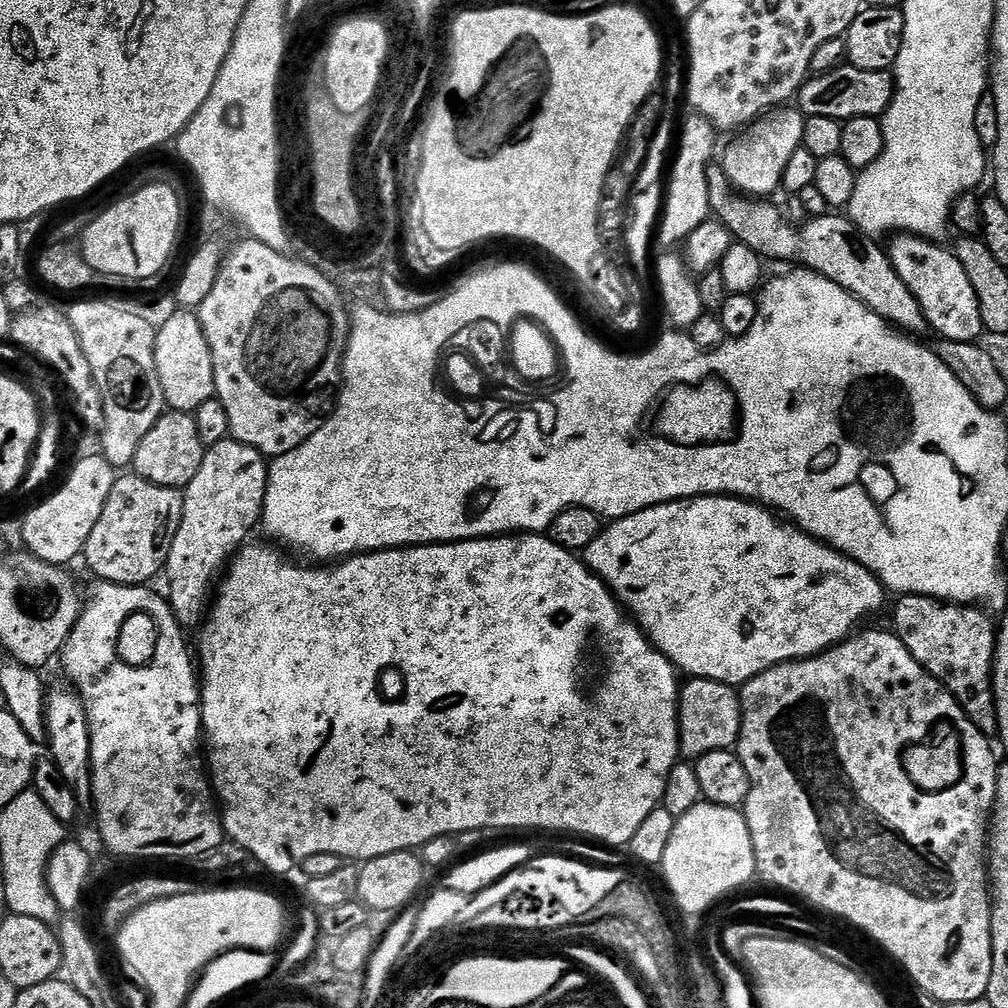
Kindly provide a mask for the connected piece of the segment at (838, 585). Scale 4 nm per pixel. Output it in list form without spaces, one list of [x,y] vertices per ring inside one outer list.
[[[689,496],[686,500],[672,500],[669,504],[655,504],[653,508],[644,508],[641,512],[623,516],[621,520],[611,521],[607,526],[601,527],[598,538],[594,538],[594,542],[590,542],[590,546],[584,548],[582,559],[584,563],[587,564],[589,570],[600,578],[605,586],[612,591],[612,595],[627,609],[631,619],[635,620],[636,623],[640,625],[640,631],[647,636],[649,644],[651,644],[653,648],[658,649],[658,651],[663,654],[677,670],[683,673],[683,675],[685,672],[685,677],[695,678],[697,680],[713,680],[714,682],[722,682],[723,684],[731,684],[733,686],[743,686],[750,678],[754,678],[758,674],[770,670],[776,664],[788,664],[791,660],[808,660],[812,656],[817,656],[820,652],[826,651],[827,648],[832,648],[836,644],[843,644],[849,636],[853,635],[854,630],[859,629],[861,625],[863,625],[860,623],[862,623],[867,616],[874,615],[875,612],[883,606],[884,596],[886,597],[884,585],[880,583],[879,578],[877,578],[873,572],[866,570],[866,566],[854,562],[848,556],[843,556],[841,552],[839,552],[837,548],[833,548],[831,544],[824,544],[821,540],[814,539],[809,532],[803,532],[801,528],[796,527],[795,524],[789,522],[787,519],[781,518],[775,511],[769,510],[765,505],[757,504],[738,496]]]

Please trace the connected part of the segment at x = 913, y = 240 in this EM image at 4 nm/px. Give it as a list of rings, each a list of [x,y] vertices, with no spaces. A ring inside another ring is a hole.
[[[896,234],[891,240],[892,245],[886,248],[888,257],[902,282],[918,300],[918,306],[922,306],[929,329],[936,331],[937,337],[954,342],[979,341],[984,327],[978,310],[978,294],[974,294],[974,286],[970,286],[970,278],[966,278],[966,270],[962,270],[955,251],[948,249],[947,252],[943,243],[926,240],[923,236]]]

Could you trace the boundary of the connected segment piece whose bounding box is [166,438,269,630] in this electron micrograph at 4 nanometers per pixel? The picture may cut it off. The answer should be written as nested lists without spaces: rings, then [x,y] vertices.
[[[229,438],[205,451],[198,474],[183,489],[182,522],[178,534],[174,534],[166,565],[166,599],[181,628],[196,630],[203,625],[214,585],[223,577],[232,557],[249,543],[248,535],[261,523],[268,466],[269,461],[254,446]]]

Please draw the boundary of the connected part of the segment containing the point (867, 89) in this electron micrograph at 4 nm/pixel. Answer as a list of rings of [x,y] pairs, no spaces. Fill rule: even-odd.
[[[841,66],[813,75],[805,80],[794,100],[805,117],[834,118],[841,122],[863,116],[883,117],[890,106],[894,91],[894,76],[891,71],[871,72],[851,66]]]

